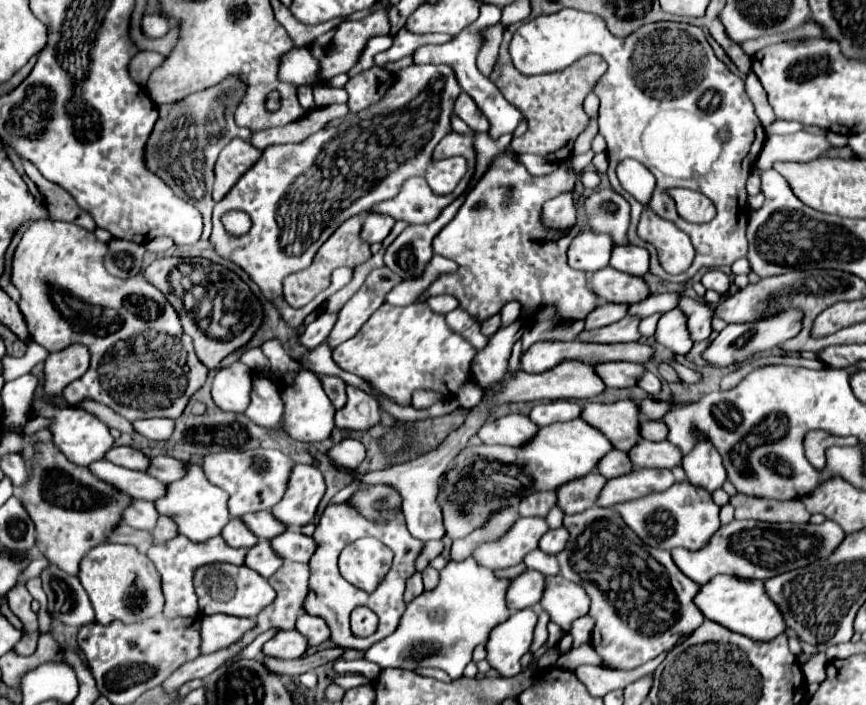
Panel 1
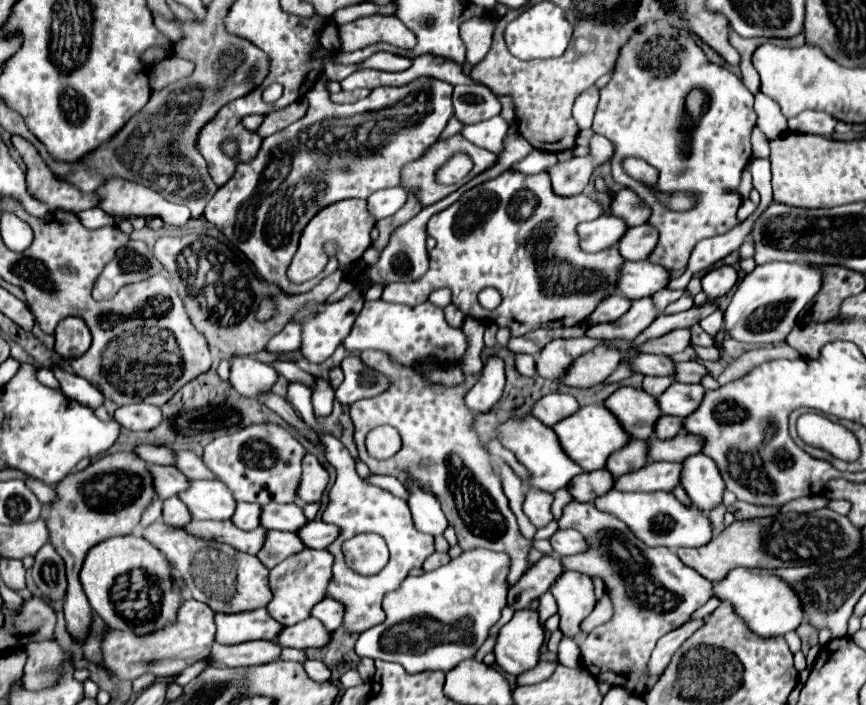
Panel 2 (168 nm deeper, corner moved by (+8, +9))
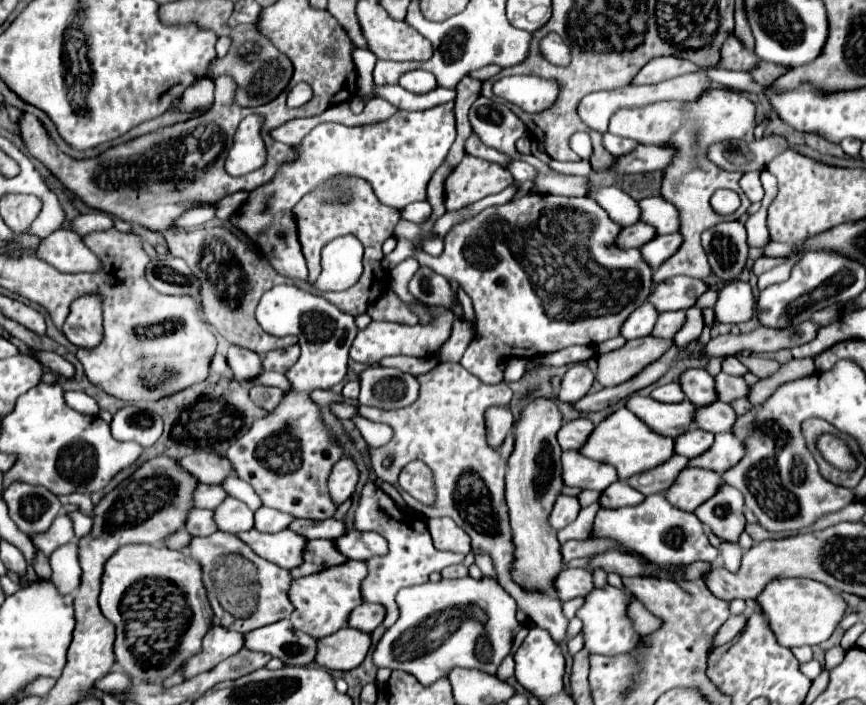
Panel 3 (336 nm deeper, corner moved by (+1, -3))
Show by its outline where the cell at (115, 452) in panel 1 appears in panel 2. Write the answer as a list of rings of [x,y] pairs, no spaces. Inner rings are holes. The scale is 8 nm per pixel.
[[[138,446],[136,450],[148,464],[176,464],[176,454],[168,446]]]

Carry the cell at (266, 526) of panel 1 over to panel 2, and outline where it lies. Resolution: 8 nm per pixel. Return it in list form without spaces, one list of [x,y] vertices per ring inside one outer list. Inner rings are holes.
[[[266,504],[262,510],[262,526],[268,530],[296,532],[306,524],[308,518],[296,504]]]

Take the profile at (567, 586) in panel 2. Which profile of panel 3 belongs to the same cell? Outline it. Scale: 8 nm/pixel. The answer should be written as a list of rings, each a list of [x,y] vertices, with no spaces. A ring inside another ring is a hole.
[[[603,586],[603,588],[593,588],[585,596],[585,604],[577,610],[577,618],[583,622],[583,648],[593,652],[593,654],[621,654],[629,652],[631,648],[637,648],[641,636],[633,632],[629,618],[625,618],[629,598],[613,588],[613,586]]]

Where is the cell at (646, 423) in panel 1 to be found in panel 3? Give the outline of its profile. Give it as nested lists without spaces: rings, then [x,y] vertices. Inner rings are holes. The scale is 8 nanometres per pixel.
[[[689,428],[689,432],[675,438],[675,454],[693,458],[693,456],[703,454],[711,444],[713,444],[711,432],[705,432],[699,428]]]

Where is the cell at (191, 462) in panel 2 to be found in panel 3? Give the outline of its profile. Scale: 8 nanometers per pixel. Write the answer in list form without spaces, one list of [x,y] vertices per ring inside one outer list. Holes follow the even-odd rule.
[[[227,476],[227,478],[225,478],[225,484],[221,484],[221,488],[223,488],[231,498],[237,498],[237,500],[245,502],[251,510],[257,510],[257,508],[261,506],[261,500],[259,500],[259,496],[255,494],[255,490],[253,490],[249,484],[245,484],[245,482],[241,482],[239,478],[235,478],[235,476]]]

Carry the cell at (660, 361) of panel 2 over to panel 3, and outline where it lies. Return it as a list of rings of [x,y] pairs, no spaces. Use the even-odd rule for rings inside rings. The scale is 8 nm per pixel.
[[[687,368],[679,374],[679,386],[691,404],[711,404],[717,400],[713,390],[713,376],[699,368]]]

